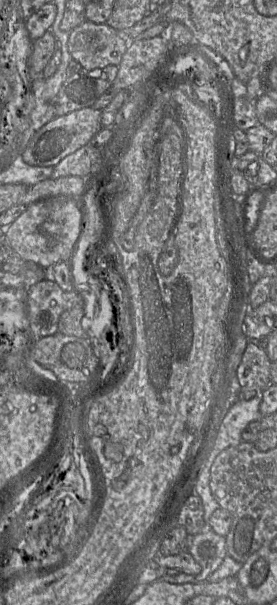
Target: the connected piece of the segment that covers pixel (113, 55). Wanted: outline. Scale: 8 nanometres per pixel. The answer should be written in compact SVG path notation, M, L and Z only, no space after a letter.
M85 21L69 32L68 50L84 70L119 65L129 41L107 24Z

